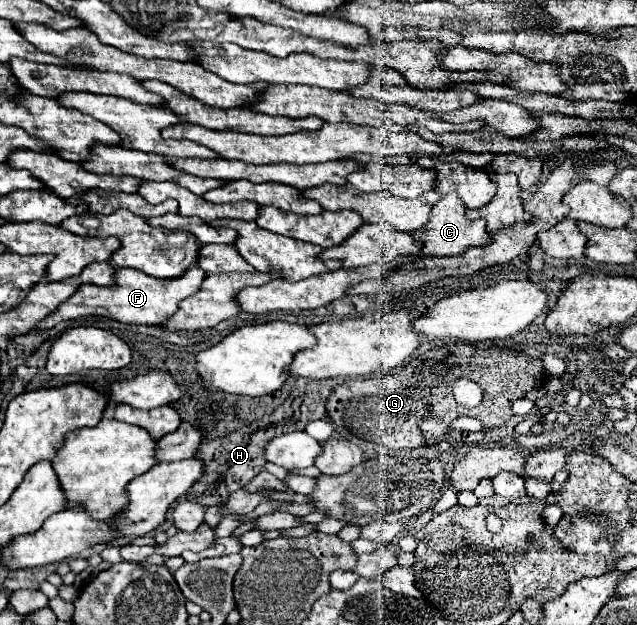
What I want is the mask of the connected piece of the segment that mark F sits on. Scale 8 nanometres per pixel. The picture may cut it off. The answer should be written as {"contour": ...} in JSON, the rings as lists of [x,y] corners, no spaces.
{"contour":[[[194,265],[186,269],[180,277],[174,279],[158,279],[150,277],[138,269],[116,269],[116,285],[114,287],[96,287],[96,285],[82,285],[78,293],[74,293],[68,301],[64,301],[56,313],[46,317],[40,329],[50,329],[60,321],[86,317],[86,315],[102,315],[110,317],[122,323],[134,323],[134,325],[162,325],[166,323],[176,311],[182,299],[198,293],[206,273]]]}

